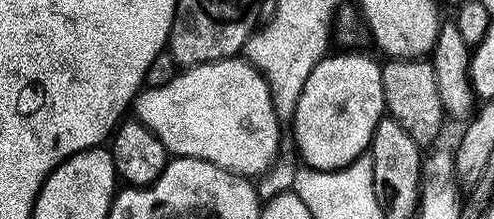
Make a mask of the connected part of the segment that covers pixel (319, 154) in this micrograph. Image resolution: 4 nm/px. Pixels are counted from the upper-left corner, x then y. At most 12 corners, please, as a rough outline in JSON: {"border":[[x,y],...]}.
{"border":[[317,63],[293,118],[302,164],[349,168],[376,144],[383,65]]}

